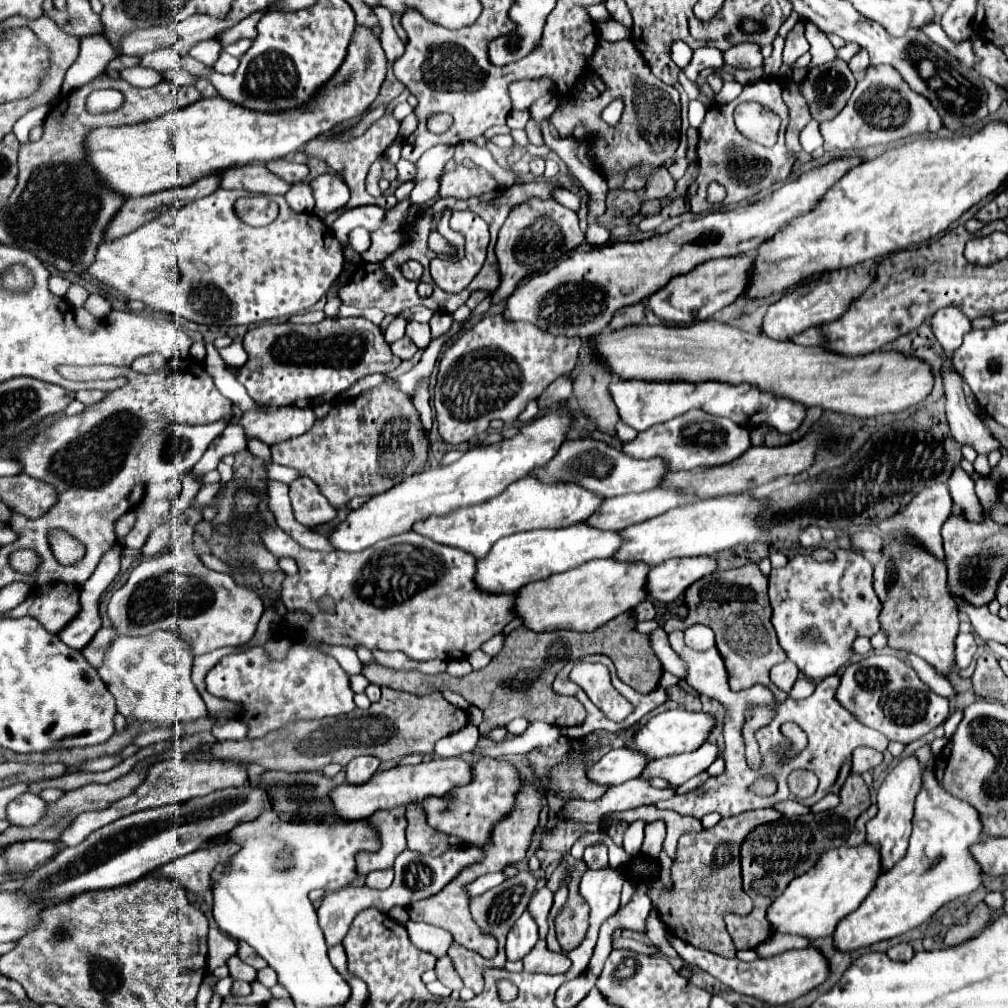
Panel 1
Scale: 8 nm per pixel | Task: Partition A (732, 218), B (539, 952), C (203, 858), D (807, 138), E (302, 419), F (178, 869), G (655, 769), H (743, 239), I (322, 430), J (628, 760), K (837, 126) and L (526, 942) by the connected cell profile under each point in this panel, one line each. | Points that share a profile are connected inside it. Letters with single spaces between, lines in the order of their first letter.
A H
B
C F
D
E
G
I
J
K
L

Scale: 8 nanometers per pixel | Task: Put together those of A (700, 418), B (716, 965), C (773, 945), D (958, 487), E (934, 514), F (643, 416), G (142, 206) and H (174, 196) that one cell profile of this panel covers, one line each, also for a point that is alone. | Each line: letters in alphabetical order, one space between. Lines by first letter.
A
B
C
D
E
F
G H

